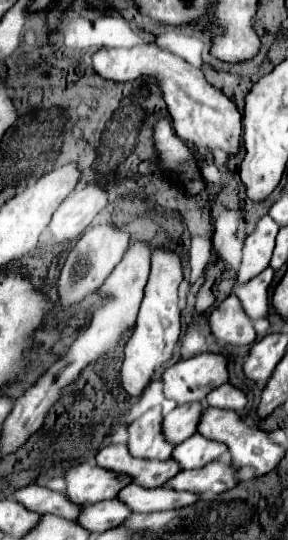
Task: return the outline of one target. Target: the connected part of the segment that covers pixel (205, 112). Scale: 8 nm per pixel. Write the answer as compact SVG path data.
M158 45L132 47L132 49L100 49L92 55L92 69L112 81L130 81L144 75L152 75L158 79L160 89L164 91L164 101L168 103L168 111L174 121L174 131L182 141L190 141L196 145L202 161L212 161L214 151L220 149L226 155L236 155L240 151L242 137L242 115L238 107L218 89L214 89L204 73L182 57L162 49Z

